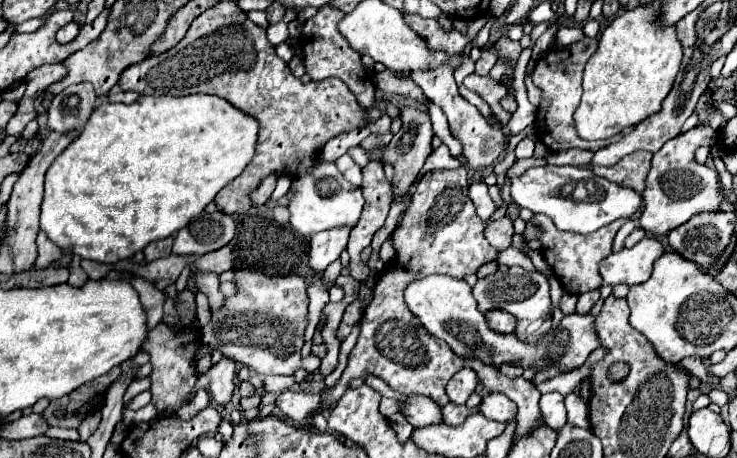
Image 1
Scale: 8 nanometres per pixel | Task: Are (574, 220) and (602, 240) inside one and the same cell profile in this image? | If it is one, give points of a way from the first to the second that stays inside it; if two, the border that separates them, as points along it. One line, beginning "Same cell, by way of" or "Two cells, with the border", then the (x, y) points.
Two cells, with the border (535, 214), (547, 215), (554, 222), (554, 225), (562, 231), (582, 235), (599, 231), (602, 227), (608, 226), (618, 219), (626, 218), (627, 220)

